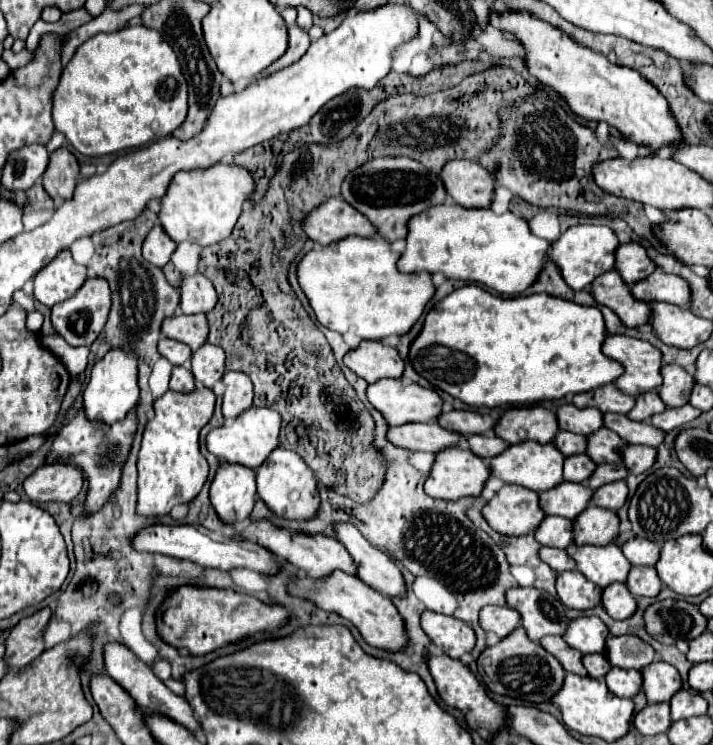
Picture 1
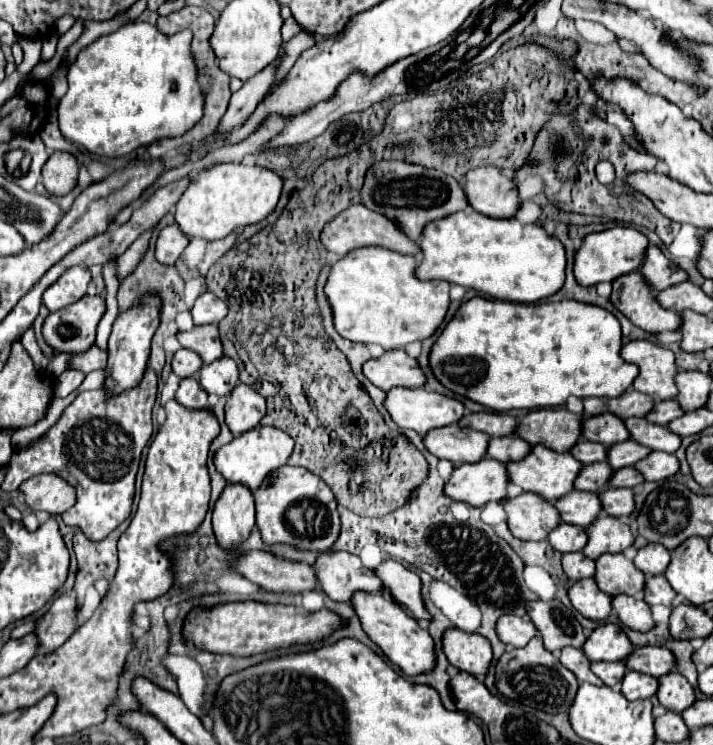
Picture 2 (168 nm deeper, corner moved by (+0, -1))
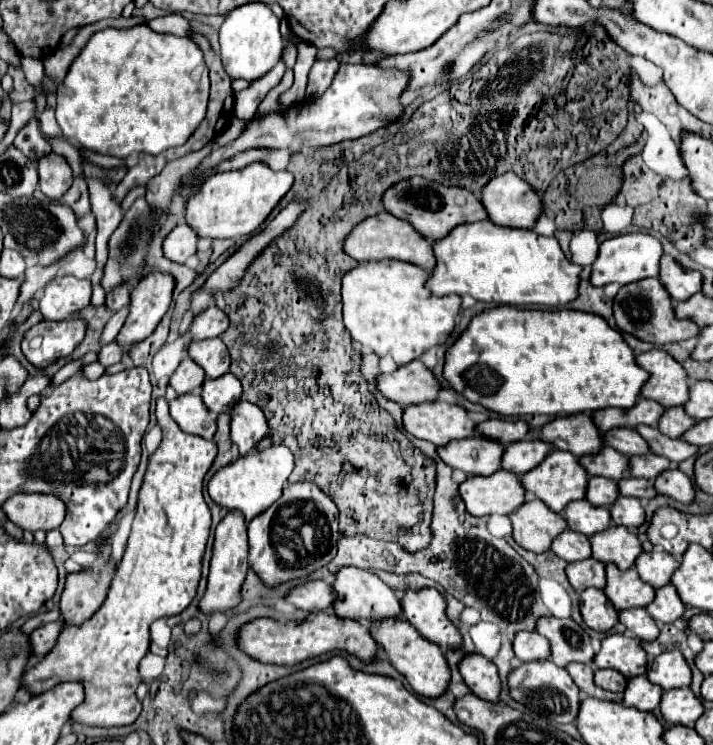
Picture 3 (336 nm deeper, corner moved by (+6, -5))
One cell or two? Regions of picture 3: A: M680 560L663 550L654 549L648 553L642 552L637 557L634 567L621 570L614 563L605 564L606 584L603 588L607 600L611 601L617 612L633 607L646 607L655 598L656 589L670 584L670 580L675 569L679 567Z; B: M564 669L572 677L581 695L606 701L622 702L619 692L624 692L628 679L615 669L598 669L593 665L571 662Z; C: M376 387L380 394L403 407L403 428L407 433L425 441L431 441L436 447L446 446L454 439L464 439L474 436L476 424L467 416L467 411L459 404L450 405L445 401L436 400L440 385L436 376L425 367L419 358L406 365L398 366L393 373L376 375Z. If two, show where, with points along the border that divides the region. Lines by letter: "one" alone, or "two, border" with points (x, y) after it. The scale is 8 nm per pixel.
A: two, border (634, 567), (638, 575), (655, 589)
B: two, border (595, 668), (593, 670), (593, 681), (606, 690), (617, 694)
C: two, border (435, 400), (409, 403), (405, 408)

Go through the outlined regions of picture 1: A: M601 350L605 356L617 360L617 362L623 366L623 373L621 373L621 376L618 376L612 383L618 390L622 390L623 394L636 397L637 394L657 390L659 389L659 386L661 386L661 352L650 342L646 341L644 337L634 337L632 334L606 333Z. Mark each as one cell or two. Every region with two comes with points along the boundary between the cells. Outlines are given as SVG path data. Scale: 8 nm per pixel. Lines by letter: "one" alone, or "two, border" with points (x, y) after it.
A: one

